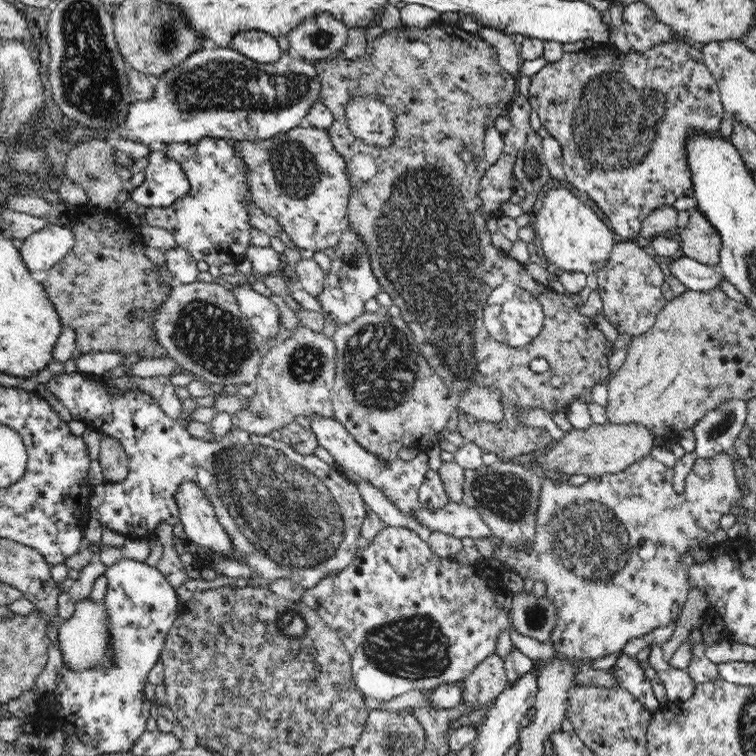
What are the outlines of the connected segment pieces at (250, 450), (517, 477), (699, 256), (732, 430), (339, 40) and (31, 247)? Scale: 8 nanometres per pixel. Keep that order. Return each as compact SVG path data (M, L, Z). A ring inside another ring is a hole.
M78 371L70 374L63 372L53 376L52 379L47 382L46 386L47 389L70 410L74 418L79 418L87 424L87 428L97 431L102 436L116 438L121 442L125 450L128 459L128 474L126 478L124 478L122 482L107 481L102 485L94 485L90 498L88 498L87 516L96 518L96 520L102 524L103 528L127 536L147 538L150 534L155 532L156 526L158 526L160 522L174 523L180 521L178 505L176 505L174 494L176 494L176 490L178 490L178 486L180 486L182 482L191 480L192 482L196 482L205 492L208 499L210 499L210 503L214 506L214 511L217 512L218 521L222 523L222 527L226 529L226 533L228 533L230 539L232 539L234 554L228 559L246 563L246 565L252 568L256 573L261 574L262 578L268 580L290 578L298 584L301 584L305 589L309 589L316 586L324 577L346 568L352 560L354 560L357 550L360 548L361 526L368 507L365 505L362 496L358 492L358 488L353 483L348 482L348 479L339 471L316 457L316 455L302 455L298 453L298 451L290 449L282 440L273 440L269 435L253 434L234 427L224 438L213 442L194 438L194 436L188 433L186 423L171 419L166 412L164 412L164 409L152 398L152 395L148 395L148 393L136 389L127 390L121 395L114 395L114 393L106 387L104 378L102 379L100 376L94 377L84 375L84 373L78 373Z
M499 460L476 470L464 470L462 502L476 509L490 532L512 548L530 546L536 532L536 512L540 504L542 474L511 460Z
M698 208L690 211L690 223L676 237L683 256L713 267L719 264L721 236Z
M736 398L722 402L716 410L708 410L706 416L692 427L696 455L714 458L717 454L729 454L745 425L746 417L747 401Z
M318 13L292 28L286 37L291 52L308 61L322 61L337 56L346 46L350 28L330 13Z
M50 222L17 246L29 269L47 271L76 246L76 237L68 227Z

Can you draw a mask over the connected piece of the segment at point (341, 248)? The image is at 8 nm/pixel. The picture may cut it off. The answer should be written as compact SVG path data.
M348 227L344 230L334 249L335 257L331 261L330 269L326 272L323 290L317 300L321 310L332 318L332 322L342 325L362 316L365 312L364 304L375 299L382 289L372 270L366 245L352 228Z

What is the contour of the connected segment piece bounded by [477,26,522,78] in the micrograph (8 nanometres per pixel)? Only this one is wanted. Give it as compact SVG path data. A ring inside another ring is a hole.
M482 27L477 32L484 40L487 40L498 53L500 66L516 78L521 74L522 59L518 52L518 46L514 44L512 35L502 30Z

